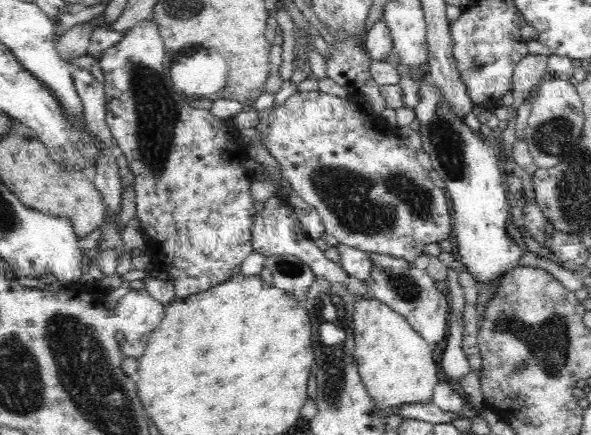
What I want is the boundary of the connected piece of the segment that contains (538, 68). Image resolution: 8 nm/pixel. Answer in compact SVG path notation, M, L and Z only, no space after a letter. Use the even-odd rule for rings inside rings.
M528 54L514 68L514 76L512 76L513 104L509 108L513 109L510 115L516 111L522 102L529 96L532 86L539 85L544 81L544 72L548 66L549 56L534 56Z

